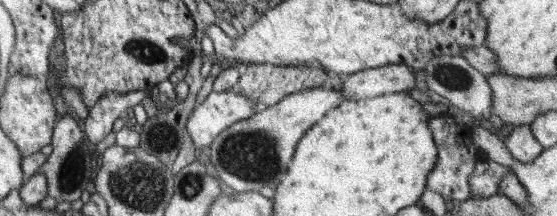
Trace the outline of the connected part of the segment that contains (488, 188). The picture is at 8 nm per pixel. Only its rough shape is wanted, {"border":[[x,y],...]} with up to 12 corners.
{"border":[[481,155],[468,177],[471,197],[499,194],[513,172]]}

